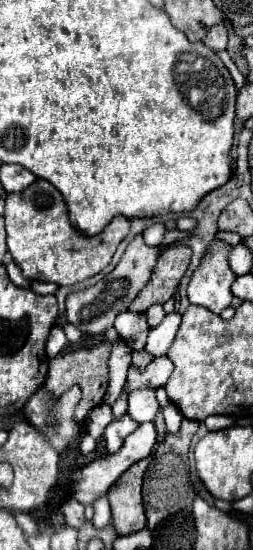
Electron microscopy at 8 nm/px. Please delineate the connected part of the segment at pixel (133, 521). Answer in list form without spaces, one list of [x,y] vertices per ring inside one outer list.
[[[144,458],[130,466],[108,492],[112,524],[118,534],[132,534],[146,526],[146,514],[142,506],[142,478],[148,464],[150,458]]]

